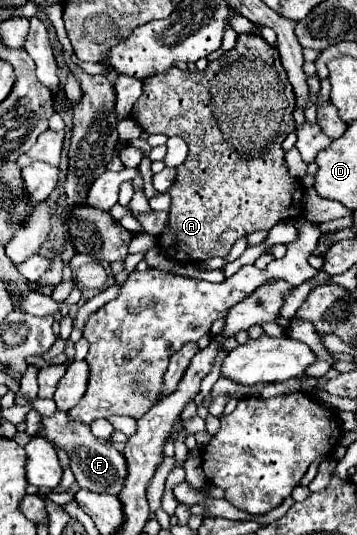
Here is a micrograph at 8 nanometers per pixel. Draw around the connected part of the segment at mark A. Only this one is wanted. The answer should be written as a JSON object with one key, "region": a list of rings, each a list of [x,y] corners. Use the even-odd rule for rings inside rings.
{"region":[[[239,34],[235,48],[209,62],[205,72],[183,72],[177,66],[171,66],[167,72],[143,80],[143,94],[131,110],[133,120],[149,134],[179,136],[189,146],[187,160],[177,168],[177,178],[167,190],[171,196],[169,224],[157,238],[165,256],[179,264],[227,256],[231,246],[245,234],[255,230],[269,232],[277,222],[293,220],[303,214],[303,184],[297,184],[297,178],[289,174],[285,152],[281,148],[285,136],[295,132],[293,110],[295,92],[285,78],[279,52],[271,48],[259,34]],[[221,122],[281,122],[281,126],[277,126],[277,134],[273,134],[273,146],[269,146],[269,150],[261,150],[261,154],[253,154],[253,158],[241,158],[241,154],[233,154],[233,146],[225,146]]]}

